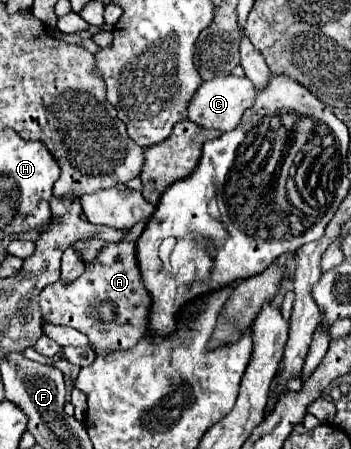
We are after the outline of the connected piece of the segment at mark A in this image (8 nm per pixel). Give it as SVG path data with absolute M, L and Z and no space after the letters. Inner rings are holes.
M120 240L106 242L96 258L86 264L82 276L72 282L58 280L48 284L38 294L38 306L42 314L42 322L62 324L84 332L90 338L90 344L98 356L104 356L114 350L126 350L136 346L144 334L148 332L148 316L150 316L150 292L146 290L138 258L136 258L136 242Z

